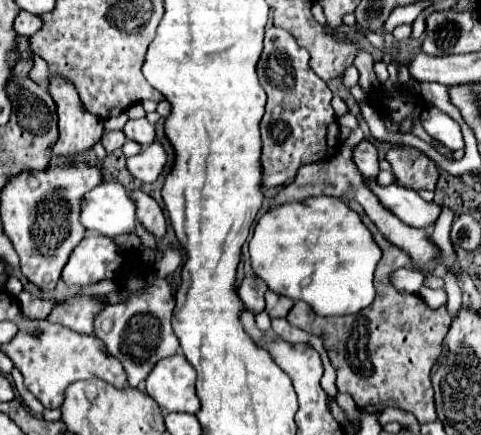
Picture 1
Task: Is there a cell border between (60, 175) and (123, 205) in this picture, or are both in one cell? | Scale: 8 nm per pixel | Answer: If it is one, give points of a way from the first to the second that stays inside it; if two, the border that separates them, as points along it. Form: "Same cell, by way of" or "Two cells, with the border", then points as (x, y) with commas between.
Two cells, with the border (86, 231), (86, 228), (79, 220), (82, 197), (89, 190), (98, 186), (103, 180)

